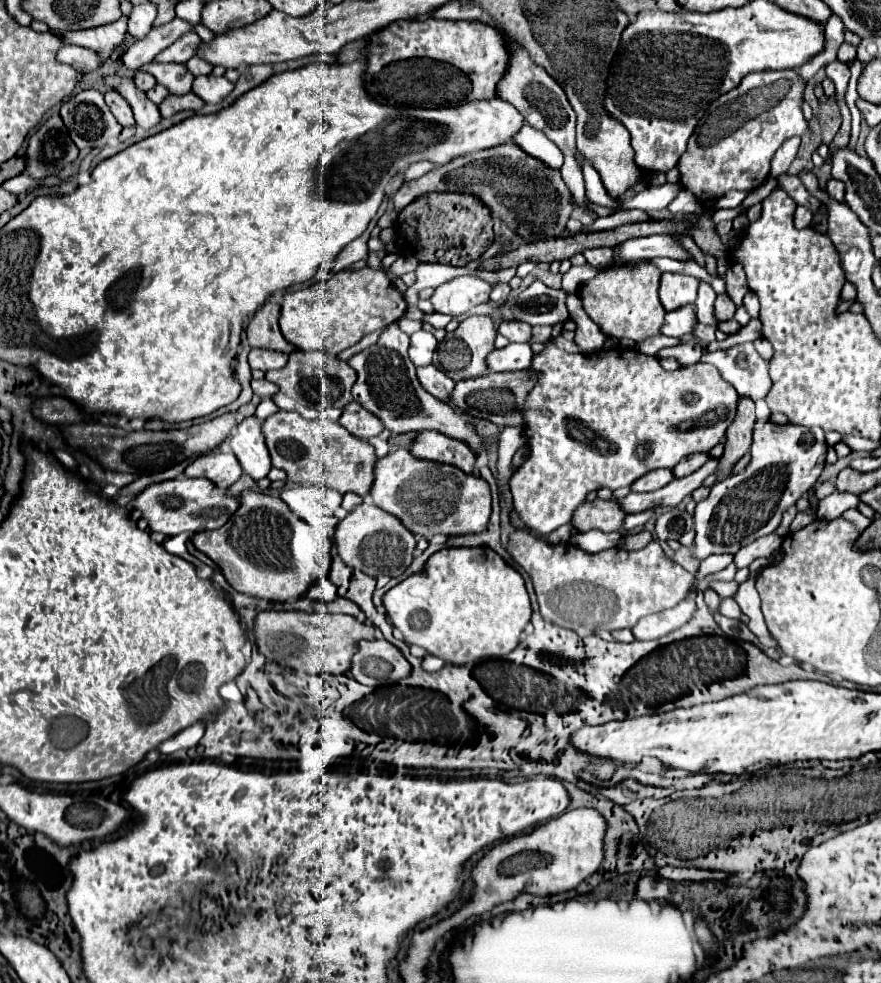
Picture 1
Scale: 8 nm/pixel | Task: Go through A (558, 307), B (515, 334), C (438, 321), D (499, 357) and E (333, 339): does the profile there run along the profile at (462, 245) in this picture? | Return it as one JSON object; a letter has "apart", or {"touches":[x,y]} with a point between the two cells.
{"A":"apart","B":"apart","C":"apart","D":"apart","E":{"touches":[411,256]}}

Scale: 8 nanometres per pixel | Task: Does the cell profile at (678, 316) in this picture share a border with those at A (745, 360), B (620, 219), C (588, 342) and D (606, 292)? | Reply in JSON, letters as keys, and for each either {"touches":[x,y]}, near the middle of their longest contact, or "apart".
{"A":"apart","B":"apart","C":"apart","D":{"touches":[664,322]}}

